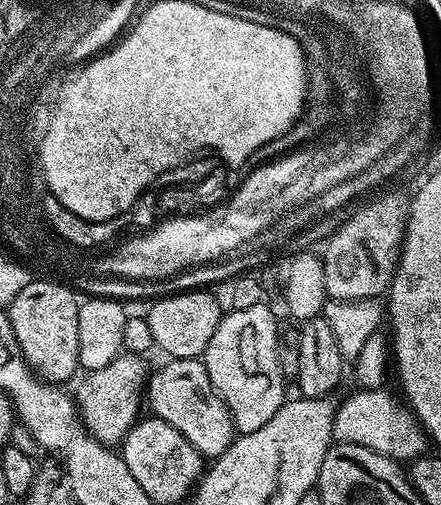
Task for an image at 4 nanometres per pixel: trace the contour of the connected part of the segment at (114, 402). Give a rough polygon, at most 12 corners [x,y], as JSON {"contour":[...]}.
{"contour":[[123,351],[78,385],[78,416],[117,446],[140,420],[148,368]]}

